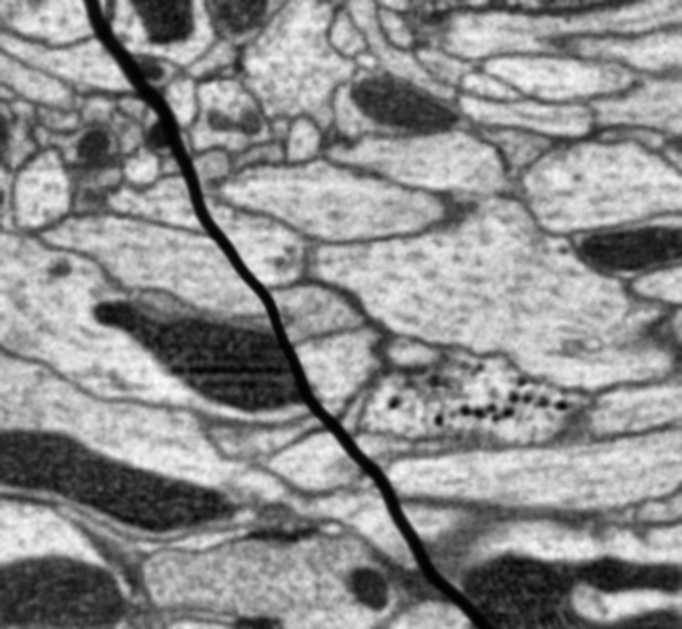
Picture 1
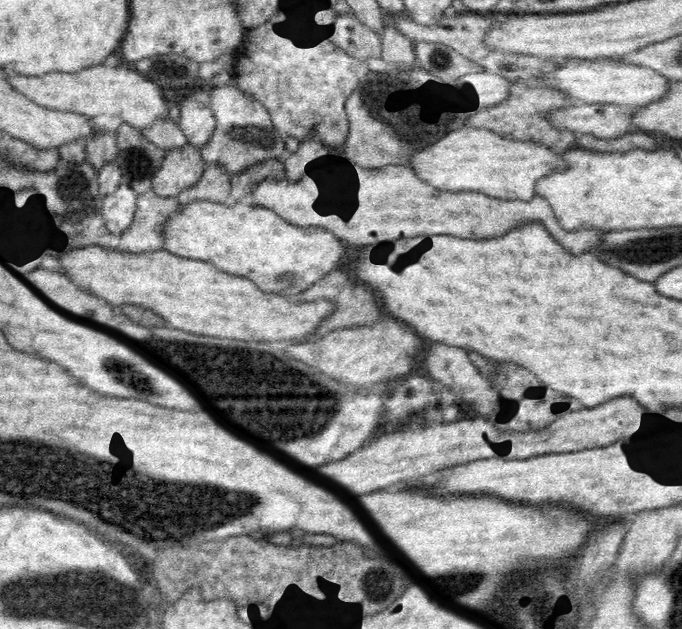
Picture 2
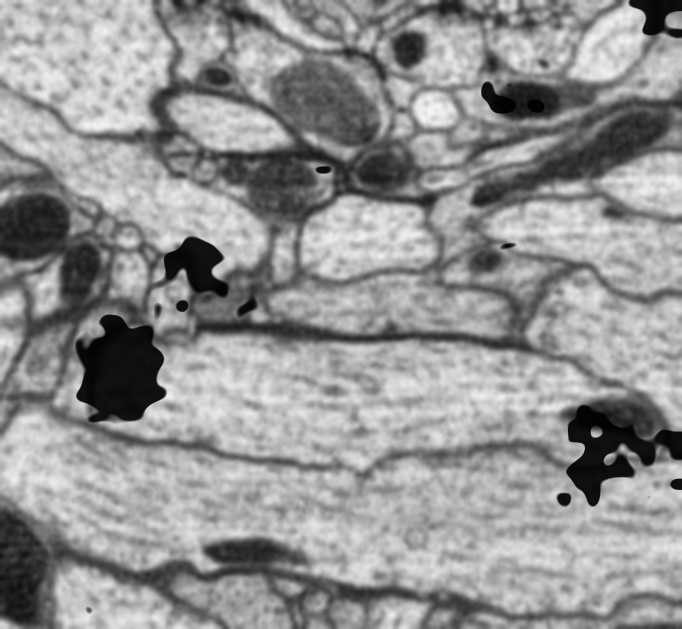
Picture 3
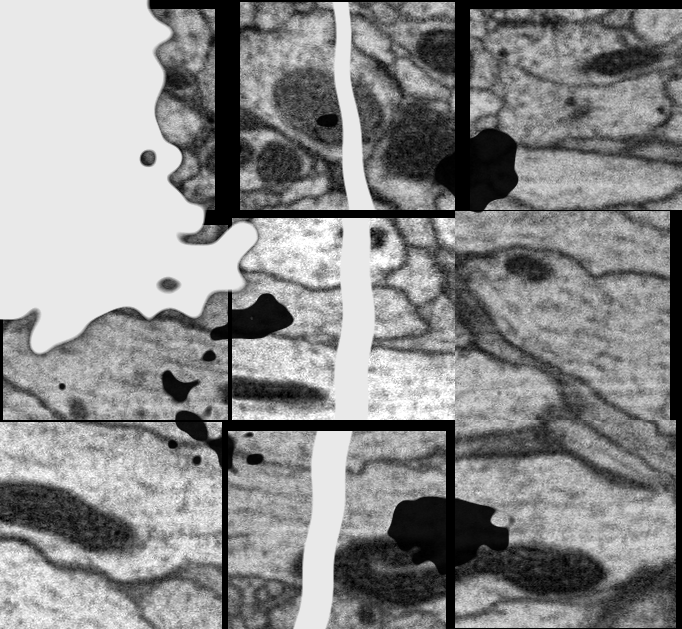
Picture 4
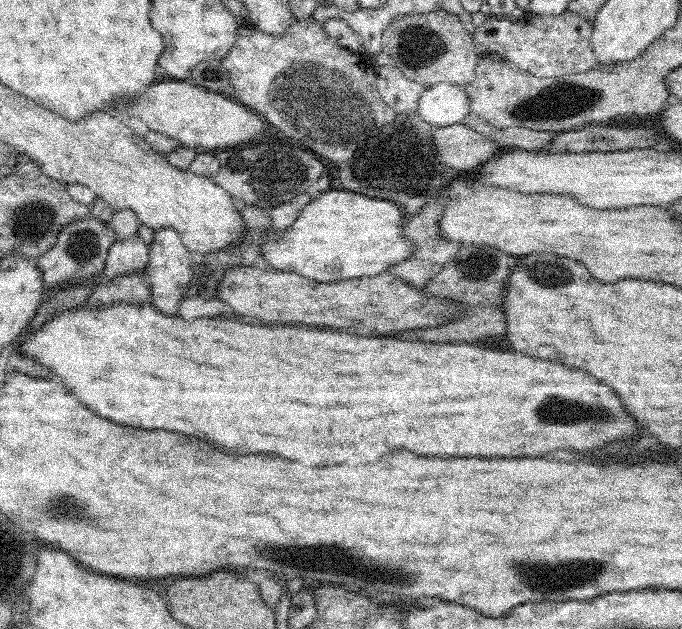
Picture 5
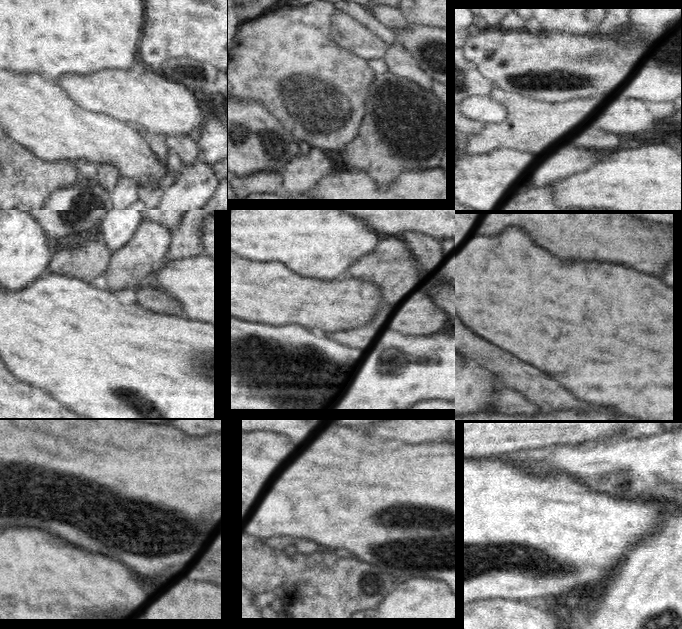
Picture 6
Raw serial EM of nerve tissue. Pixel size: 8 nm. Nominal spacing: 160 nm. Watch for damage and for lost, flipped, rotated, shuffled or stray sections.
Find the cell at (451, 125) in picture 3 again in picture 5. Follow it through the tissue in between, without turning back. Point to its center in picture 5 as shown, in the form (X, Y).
(442, 105)

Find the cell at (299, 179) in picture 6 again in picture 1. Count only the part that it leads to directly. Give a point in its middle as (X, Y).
(304, 141)

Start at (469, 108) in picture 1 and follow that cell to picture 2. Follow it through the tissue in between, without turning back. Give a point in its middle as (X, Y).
(607, 120)

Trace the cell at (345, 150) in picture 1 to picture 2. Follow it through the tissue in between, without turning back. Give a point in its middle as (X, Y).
(470, 159)

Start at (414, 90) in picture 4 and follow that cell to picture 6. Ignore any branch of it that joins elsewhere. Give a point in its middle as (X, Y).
(400, 61)

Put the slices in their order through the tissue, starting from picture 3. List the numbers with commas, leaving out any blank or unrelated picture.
3, 5, 4, 6, 2, 1

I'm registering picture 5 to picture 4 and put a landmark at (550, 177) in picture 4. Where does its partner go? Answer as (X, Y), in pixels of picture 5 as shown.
(522, 168)

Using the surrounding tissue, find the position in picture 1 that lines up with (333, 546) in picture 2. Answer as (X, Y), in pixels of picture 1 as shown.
(334, 553)

